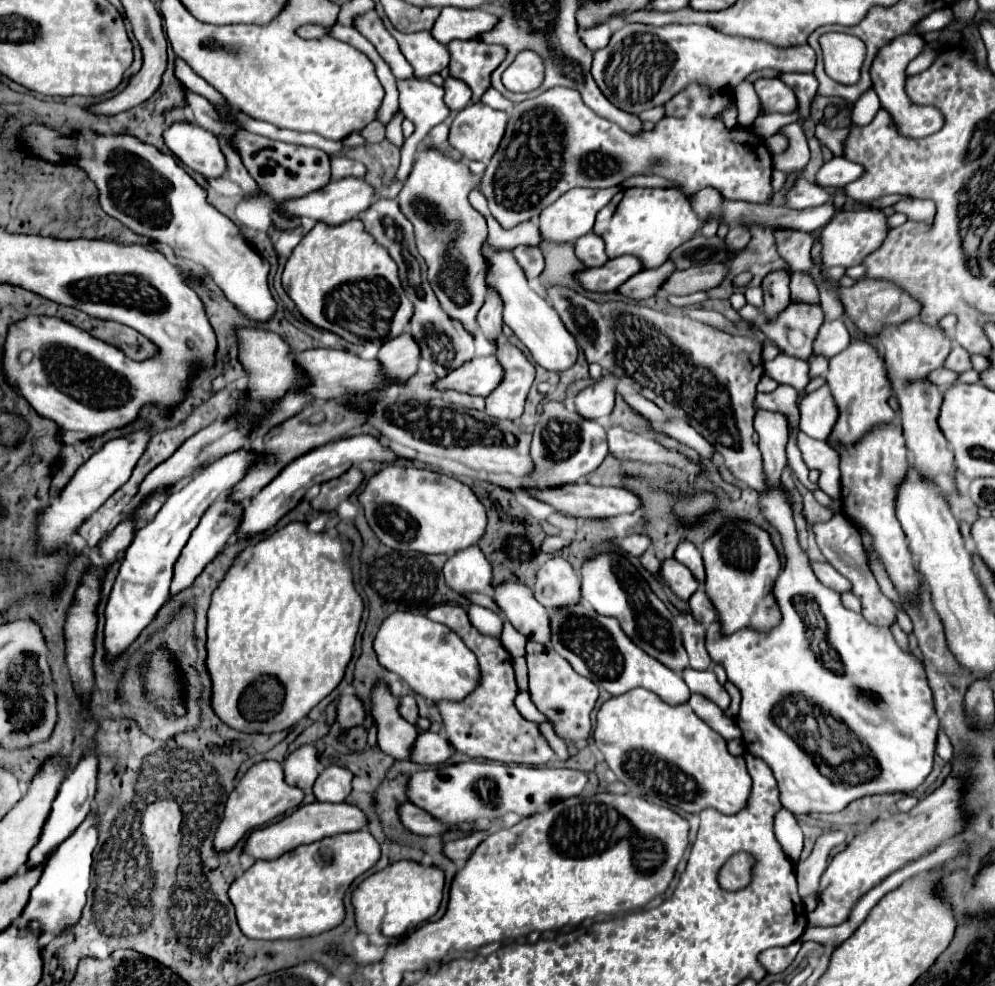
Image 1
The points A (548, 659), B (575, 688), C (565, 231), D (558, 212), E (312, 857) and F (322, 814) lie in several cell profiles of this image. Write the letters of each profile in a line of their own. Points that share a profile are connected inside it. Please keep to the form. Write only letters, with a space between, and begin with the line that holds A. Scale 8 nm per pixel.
A B
C D
E
F

